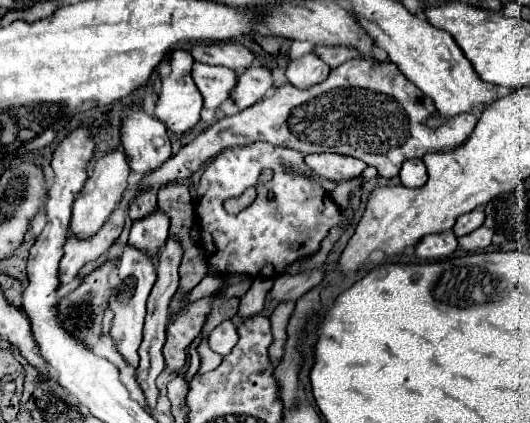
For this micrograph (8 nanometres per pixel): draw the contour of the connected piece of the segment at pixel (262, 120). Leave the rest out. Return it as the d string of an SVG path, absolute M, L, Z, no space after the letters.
M348 60L330 72L328 80L316 84L308 90L298 90L290 82L274 88L272 96L256 102L254 106L218 120L214 126L204 130L196 140L184 146L176 156L168 158L160 168L144 176L144 180L128 190L122 198L120 208L112 212L106 224L90 238L78 240L70 236L64 244L64 258L60 262L60 286L72 282L78 270L104 254L112 242L120 236L124 226L124 210L130 202L130 196L138 188L158 188L168 182L186 180L194 174L206 160L214 158L218 152L230 146L250 146L254 142L268 142L272 146L292 148L302 154L314 152L336 152L354 156L368 166L374 166L382 178L396 178L400 166L408 158L422 158L426 152L452 150L456 144L462 144L468 134L474 130L478 120L476 112L464 112L452 118L446 126L432 130L424 126L424 120L432 114L432 100L424 96L398 68L388 60Z

